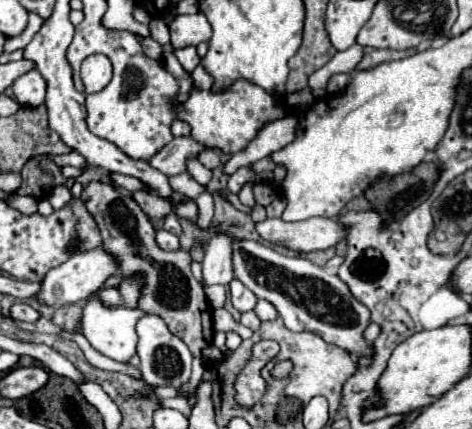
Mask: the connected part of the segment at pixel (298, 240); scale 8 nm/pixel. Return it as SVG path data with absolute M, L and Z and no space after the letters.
M312 217L298 223L284 223L282 219L264 219L254 227L258 235L266 241L306 253L334 247L346 235L346 227L342 223L326 217Z

